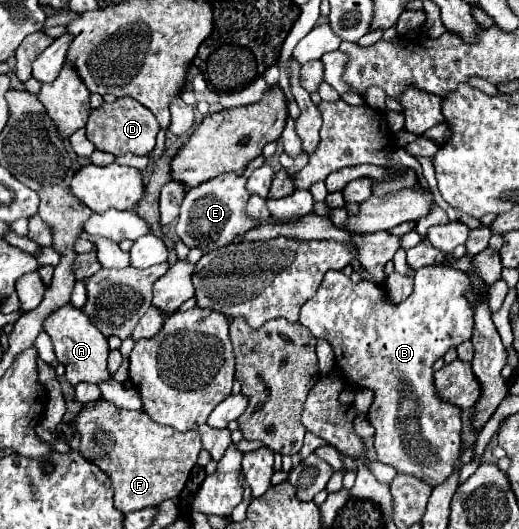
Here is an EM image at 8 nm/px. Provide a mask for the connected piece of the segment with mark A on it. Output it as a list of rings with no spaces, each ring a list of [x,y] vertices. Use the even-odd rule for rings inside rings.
[[[65,304],[63,308],[57,308],[55,312],[51,312],[51,316],[47,316],[43,330],[49,334],[53,342],[57,360],[67,368],[65,378],[71,384],[77,384],[77,382],[99,384],[111,378],[107,372],[107,354],[109,354],[107,338],[99,334],[99,330],[89,322],[89,318],[79,308],[75,308],[73,304]]]

